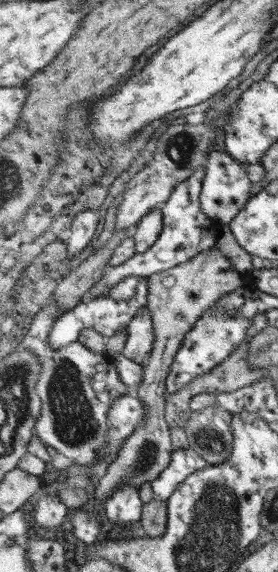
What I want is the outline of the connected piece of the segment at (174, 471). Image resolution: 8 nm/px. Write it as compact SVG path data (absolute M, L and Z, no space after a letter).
M192 448L175 449L168 469L165 469L158 479L151 482L155 498L168 501L189 475L208 466L206 459Z

